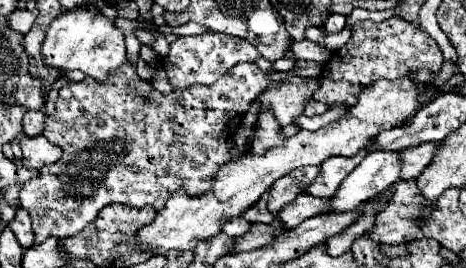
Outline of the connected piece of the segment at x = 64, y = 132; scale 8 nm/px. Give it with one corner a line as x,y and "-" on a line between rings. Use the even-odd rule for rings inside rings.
125,61
119,69
113,69
109,73
109,77
105,81
97,81
97,79
91,79
91,77
85,77
81,83
71,83
71,85
65,85
61,91
59,91
59,97
55,101
55,113
47,117
45,121
45,131
43,135
47,139
51,139
55,145
61,145
63,149
63,155
57,163
49,165
49,167
43,167
39,171
39,177
35,177
35,181
27,181
27,185
21,187
21,193
19,193
19,203
23,209
29,211
31,219
33,219
33,233
35,233
35,245
43,243
47,237
57,237
57,239
63,239
63,237
73,237
75,233
79,233
85,225
89,225
91,221
95,221
97,213
109,205
109,203
123,203
123,205
129,205
129,207
145,207
145,205
153,205
155,209
163,209
165,201
171,197
171,193
175,193
177,189
187,189
187,193
203,193
203,189
209,189
211,187
211,177
215,173
215,169
219,169
219,165
223,165
223,161
229,161
231,153
229,153
229,147
227,147
227,141
231,139
231,135
235,133
239,121
243,119
243,115
247,113
249,109
249,103
263,91
267,89
269,85
269,75
265,71
261,71
255,63
239,63
235,65
233,69
229,69
219,81
215,81
213,85
193,85
191,89
183,89
183,91
171,91
169,95
163,95
159,91
155,91
151,87
151,83
143,81
137,77
135,73
135,67

